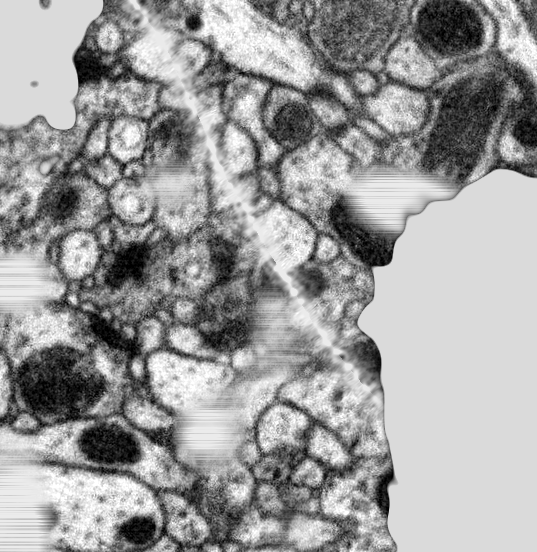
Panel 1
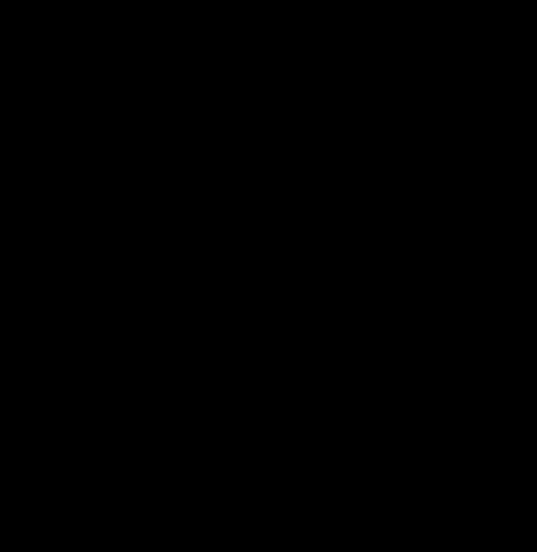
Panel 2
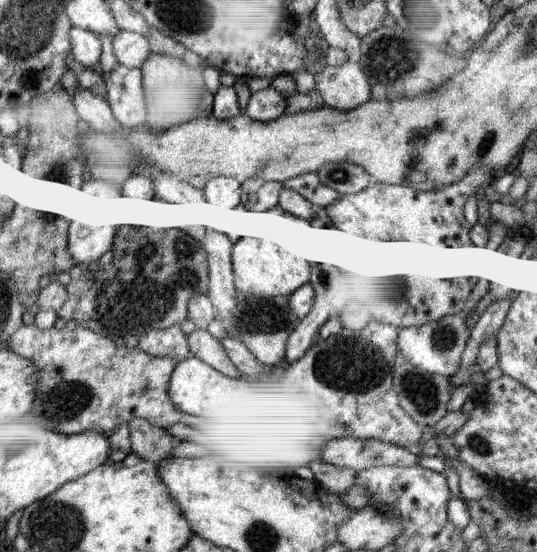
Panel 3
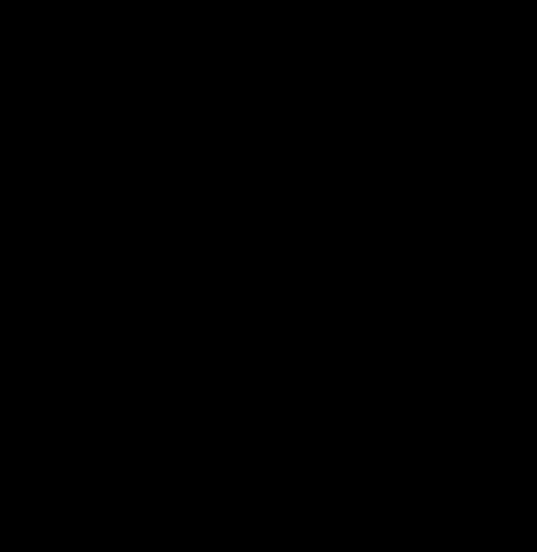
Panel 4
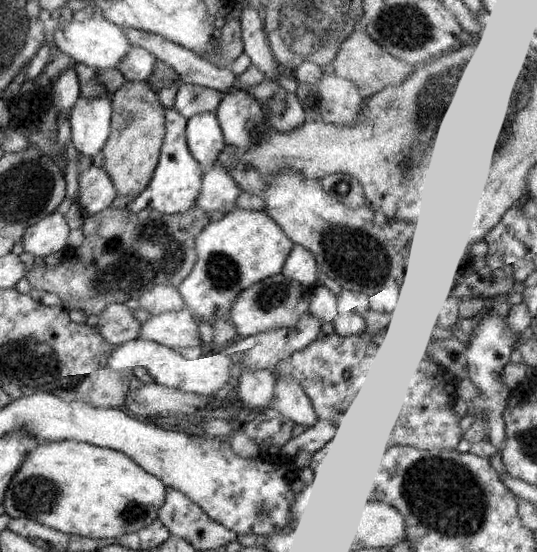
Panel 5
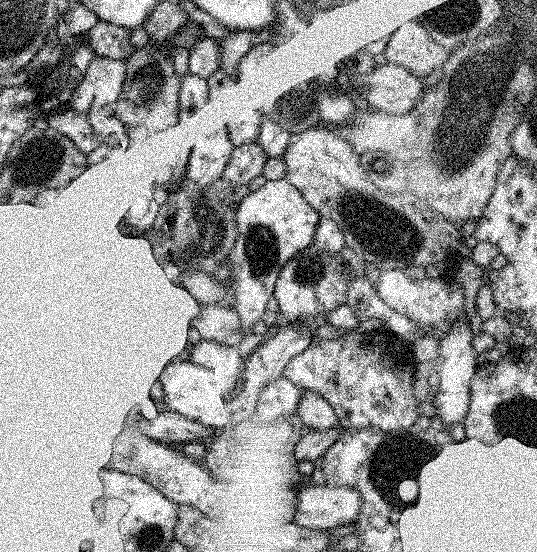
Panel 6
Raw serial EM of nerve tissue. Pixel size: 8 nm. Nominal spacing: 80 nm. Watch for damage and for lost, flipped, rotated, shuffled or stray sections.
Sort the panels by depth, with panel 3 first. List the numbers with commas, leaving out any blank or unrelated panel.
3, 5, 6, 1

